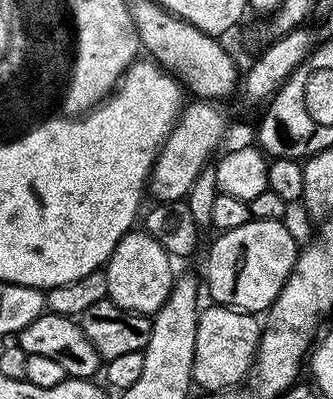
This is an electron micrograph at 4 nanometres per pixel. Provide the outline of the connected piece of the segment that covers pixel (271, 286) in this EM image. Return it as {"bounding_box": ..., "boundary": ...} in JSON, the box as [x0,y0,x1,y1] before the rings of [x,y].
{"bounding_box":[208,219,298,314],"boundary":[[[250,219],[246,226],[238,226],[238,230],[220,232],[217,235],[217,240],[208,252],[208,292],[215,303],[225,304],[228,308],[240,308],[243,312],[253,314],[267,313],[296,265],[298,243],[296,244],[291,230],[286,225],[284,220]]]}

